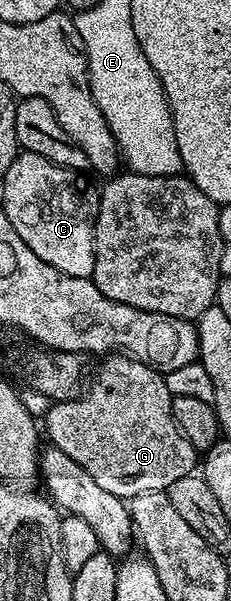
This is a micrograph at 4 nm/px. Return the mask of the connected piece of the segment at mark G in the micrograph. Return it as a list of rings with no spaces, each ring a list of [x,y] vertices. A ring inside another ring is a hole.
[[[111,354],[106,357],[107,360],[99,368],[99,373],[94,373],[93,379],[90,381],[89,387],[84,391],[82,396],[78,396],[76,400],[60,400],[52,403],[45,413],[47,419],[47,428],[45,424],[45,436],[50,443],[58,450],[64,451],[78,466],[83,467],[89,472],[90,477],[104,490],[115,494],[122,498],[130,498],[137,494],[149,494],[149,490],[157,490],[158,492],[166,492],[168,488],[173,486],[173,482],[177,482],[177,478],[185,478],[192,475],[197,468],[197,453],[193,445],[188,442],[181,434],[181,430],[175,425],[175,419],[171,413],[171,391],[167,385],[164,373],[157,372],[155,369],[143,364],[140,360],[135,360],[132,356],[126,354]]]

